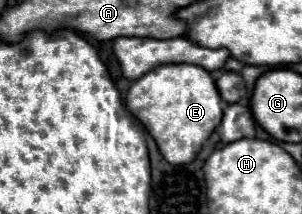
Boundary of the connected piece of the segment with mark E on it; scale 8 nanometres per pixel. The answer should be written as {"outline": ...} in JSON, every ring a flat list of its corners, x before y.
{"outline":[[164,64,150,70,130,86,126,108,144,124,172,166,192,162,222,120,222,98,212,76,194,64]]}

